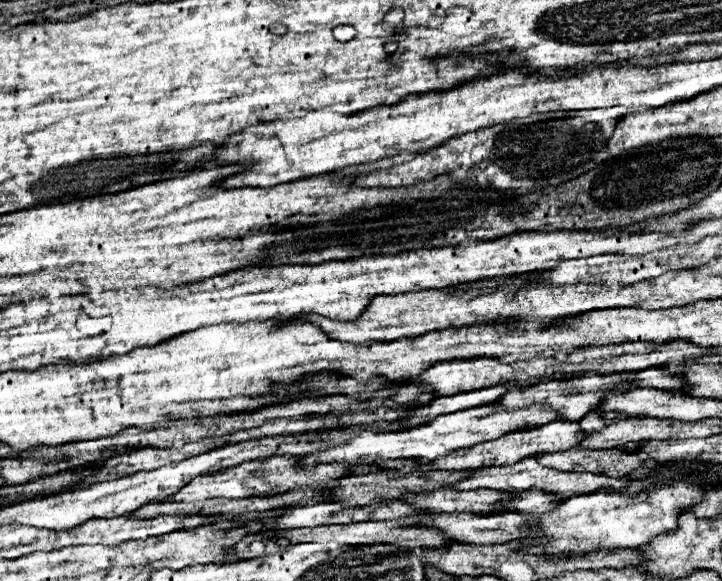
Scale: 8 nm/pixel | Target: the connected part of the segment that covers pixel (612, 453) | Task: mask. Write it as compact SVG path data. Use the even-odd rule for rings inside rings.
M566 450L556 454L544 454L540 460L548 468L562 472L592 472L614 478L624 478L642 464L638 452L628 454L624 450Z

